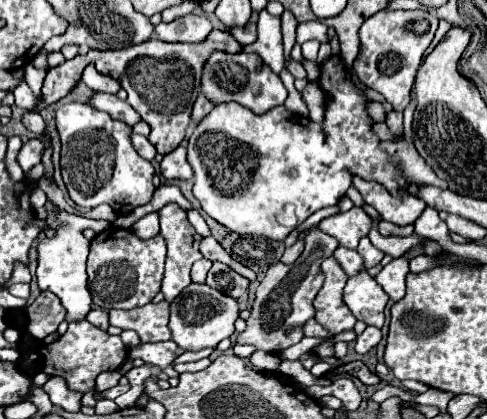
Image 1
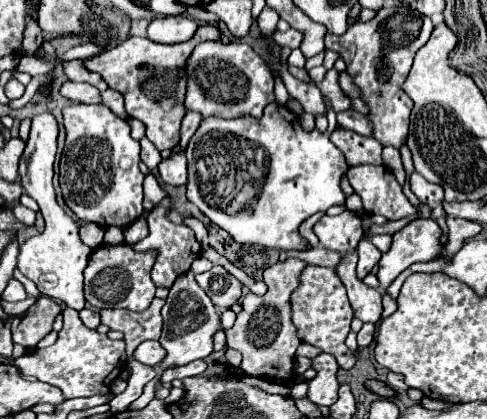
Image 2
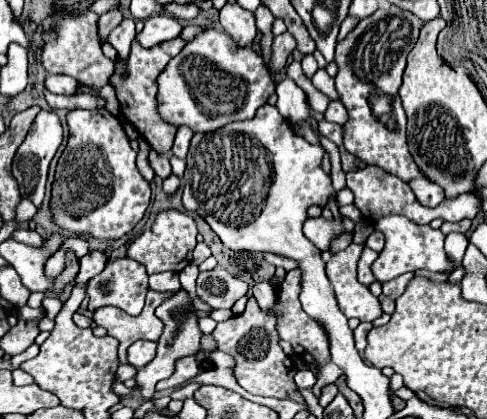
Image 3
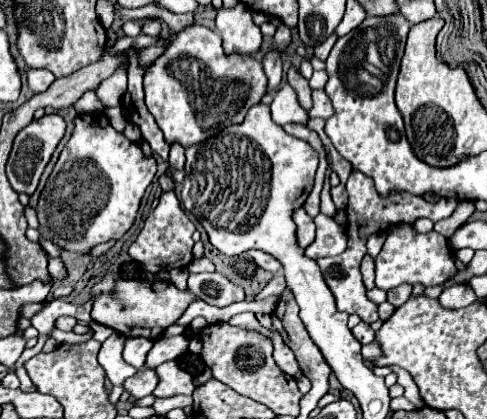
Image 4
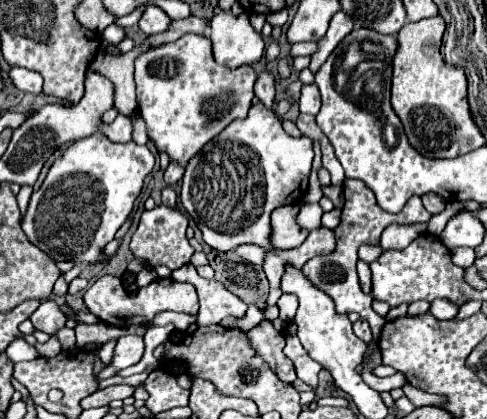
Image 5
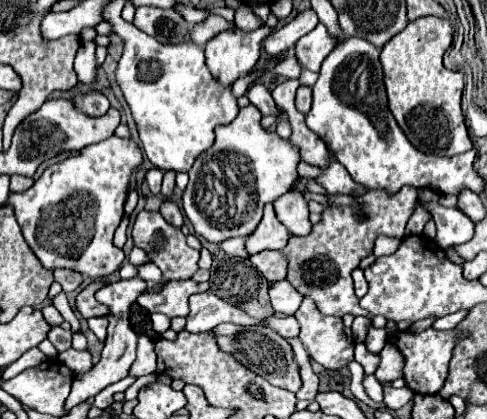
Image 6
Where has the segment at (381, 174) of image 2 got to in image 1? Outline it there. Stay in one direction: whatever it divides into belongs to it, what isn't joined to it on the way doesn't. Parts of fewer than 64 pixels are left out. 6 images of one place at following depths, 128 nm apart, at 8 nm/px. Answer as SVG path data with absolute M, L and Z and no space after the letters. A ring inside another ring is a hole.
M354 176L354 188L364 196L366 204L374 206L382 214L382 218L386 222L392 222L398 226L414 224L416 218L420 216L420 212L424 210L424 202L416 200L414 196L396 200L394 196L390 196L390 192L386 188L380 188L380 184L360 180L358 176Z

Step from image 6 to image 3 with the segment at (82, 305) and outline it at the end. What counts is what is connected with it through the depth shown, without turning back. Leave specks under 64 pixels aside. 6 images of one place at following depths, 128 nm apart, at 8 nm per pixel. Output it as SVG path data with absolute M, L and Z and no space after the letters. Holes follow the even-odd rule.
M150 290L146 296L146 306L142 310L140 316L128 316L124 310L114 308L114 306L104 306L98 308L92 318L98 326L104 326L108 330L110 336L114 336L120 342L120 362L122 364L130 364L128 362L128 346L136 340L158 340L162 334L162 320L154 314L154 310L164 302L164 298L168 298L170 294L160 294Z

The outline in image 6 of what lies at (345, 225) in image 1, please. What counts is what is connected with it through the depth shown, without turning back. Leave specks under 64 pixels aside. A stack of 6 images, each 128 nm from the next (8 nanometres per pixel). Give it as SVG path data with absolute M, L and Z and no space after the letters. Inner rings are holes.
M268 204L268 208L264 208L264 220L256 228L256 232L248 236L246 248L250 254L258 254L262 250L280 250L288 244L288 238L288 228L276 218L274 206Z

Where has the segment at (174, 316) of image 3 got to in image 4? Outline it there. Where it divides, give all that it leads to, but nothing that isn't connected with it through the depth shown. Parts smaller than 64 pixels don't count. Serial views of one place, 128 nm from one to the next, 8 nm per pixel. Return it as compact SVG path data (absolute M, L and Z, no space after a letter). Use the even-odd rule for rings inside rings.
M142 368L132 378L126 380L124 390L128 390L136 400L140 400L140 398L152 394L154 388L156 388L156 384L158 384L156 370L154 368Z

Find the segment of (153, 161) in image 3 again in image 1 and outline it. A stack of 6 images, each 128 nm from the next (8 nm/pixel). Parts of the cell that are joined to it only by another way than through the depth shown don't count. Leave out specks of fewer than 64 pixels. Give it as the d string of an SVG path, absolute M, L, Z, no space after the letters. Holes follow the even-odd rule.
M132 132L132 144L134 144L134 148L146 158L146 160L154 160L154 156L156 156L156 148L144 138L144 136L140 136L140 134L134 134Z

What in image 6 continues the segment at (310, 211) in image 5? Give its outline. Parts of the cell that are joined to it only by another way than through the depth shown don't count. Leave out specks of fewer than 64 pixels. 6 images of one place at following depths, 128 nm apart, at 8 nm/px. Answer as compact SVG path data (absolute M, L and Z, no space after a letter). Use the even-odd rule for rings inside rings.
M288 192L282 196L282 200L276 200L274 204L278 220L294 234L294 236L308 236L312 232L310 222L310 210L308 200L302 192Z

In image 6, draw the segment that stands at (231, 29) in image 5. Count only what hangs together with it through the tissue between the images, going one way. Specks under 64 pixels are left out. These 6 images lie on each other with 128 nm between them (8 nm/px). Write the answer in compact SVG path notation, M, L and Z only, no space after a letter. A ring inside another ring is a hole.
M238 26L216 34L206 44L206 64L222 84L232 84L254 68L262 54L262 40L270 34L268 26L244 32Z

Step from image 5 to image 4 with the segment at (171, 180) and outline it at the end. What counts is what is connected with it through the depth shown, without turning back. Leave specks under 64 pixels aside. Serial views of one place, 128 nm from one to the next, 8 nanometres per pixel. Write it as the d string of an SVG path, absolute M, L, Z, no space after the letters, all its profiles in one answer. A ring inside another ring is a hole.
M172 144L170 148L170 166L172 168L184 168L184 146L182 144Z

